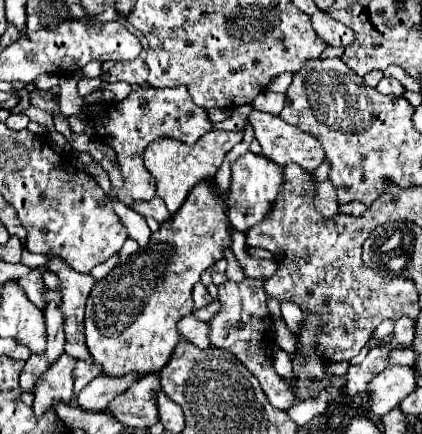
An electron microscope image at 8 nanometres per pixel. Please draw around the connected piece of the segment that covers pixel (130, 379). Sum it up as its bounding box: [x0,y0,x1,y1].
[75,372,141,412]

